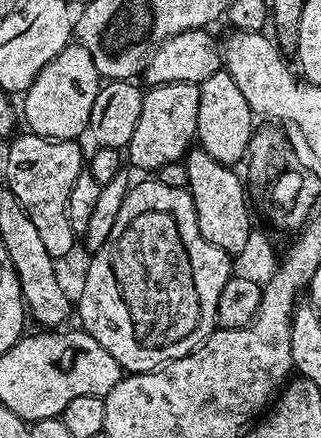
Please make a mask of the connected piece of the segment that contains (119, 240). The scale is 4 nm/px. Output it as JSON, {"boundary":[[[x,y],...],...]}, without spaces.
{"boundary":[[[155,179],[141,181],[130,188],[129,193],[123,199],[123,207],[119,207],[119,219],[115,219],[115,227],[111,227],[111,235],[107,235],[107,243],[99,247],[97,253],[88,258],[89,270],[85,273],[85,282],[81,285],[81,298],[76,298],[75,313],[81,316],[80,328],[99,343],[99,347],[104,347],[121,364],[122,370],[126,374],[130,373],[152,373],[153,370],[162,368],[169,361],[179,359],[187,355],[192,349],[201,346],[210,335],[218,328],[217,308],[219,307],[219,295],[223,292],[223,287],[228,283],[231,270],[229,270],[230,254],[219,251],[203,235],[199,235],[199,223],[195,215],[195,203],[191,199],[188,188],[176,189],[175,187],[163,187]]]}

